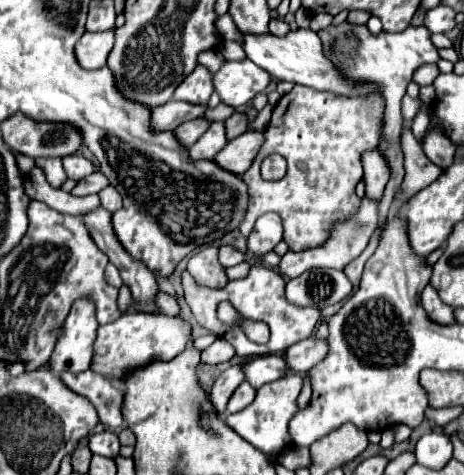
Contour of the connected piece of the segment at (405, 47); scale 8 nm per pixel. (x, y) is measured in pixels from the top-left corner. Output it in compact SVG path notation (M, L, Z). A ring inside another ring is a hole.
M347 21L342 24L334 24L334 26L328 26L324 30L318 32L320 40L322 40L323 50L325 55L334 60L336 64L340 66L340 62L336 60L336 56L332 54L332 48L334 47L334 38L341 38L350 33L352 29L353 34L358 36L360 40L360 46L358 47L358 58L353 58L344 64L342 68L344 76L348 79L356 80L360 84L378 84L382 88L382 96L386 100L386 106L384 111L384 139L380 140L379 147L386 153L387 160L391 168L391 176L388 181L384 195L378 208L379 212L379 226L384 224L386 220L390 204L393 197L401 185L405 170L404 170L404 156L401 149L401 130L403 124L403 117L401 113L401 101L402 96L406 94L406 86L412 82L412 74L414 70L420 66L420 64L428 64L428 62L438 62L438 50L434 48L434 44L430 42L430 32L424 28L424 26L408 26L404 32L380 32L380 34L372 34L368 30L366 24L352 25Z

